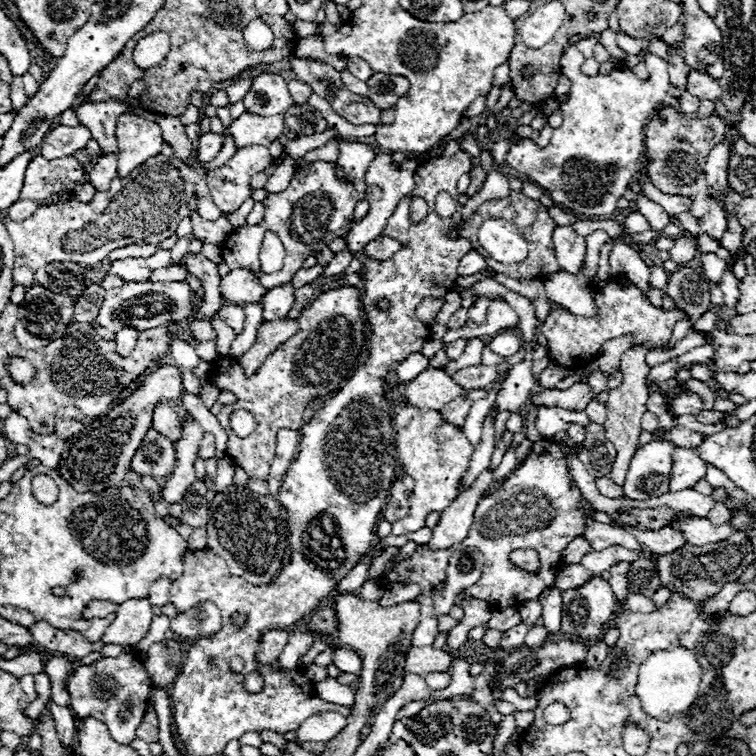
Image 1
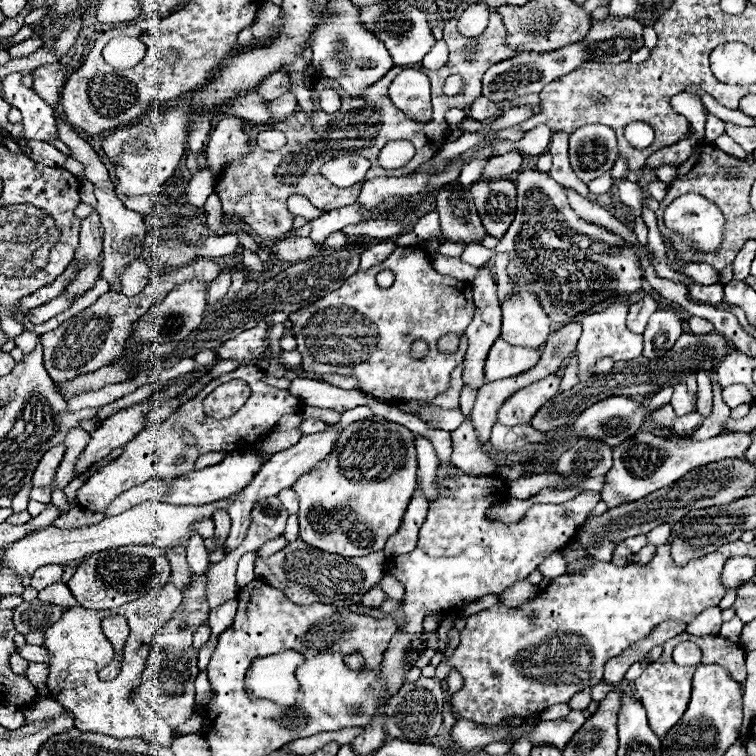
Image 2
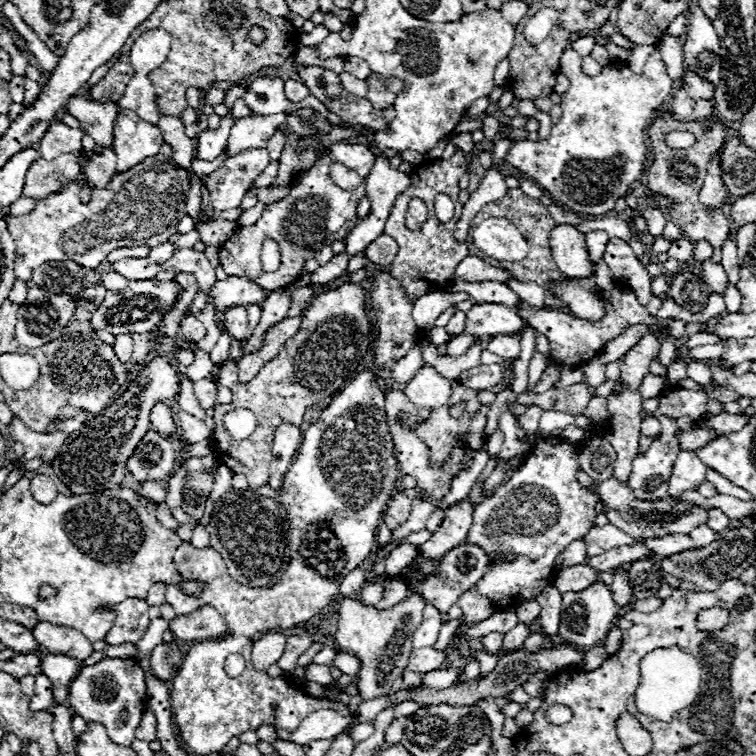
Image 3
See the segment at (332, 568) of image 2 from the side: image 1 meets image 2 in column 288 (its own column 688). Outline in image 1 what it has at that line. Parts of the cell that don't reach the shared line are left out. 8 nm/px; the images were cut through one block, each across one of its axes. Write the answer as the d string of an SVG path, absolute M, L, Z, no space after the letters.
M734 532L728 540L714 542L708 546L692 546L686 544L670 554L656 558L656 570L662 586L666 586L672 594L684 592L688 600L692 600L700 610L704 610L704 598L716 596L724 584L740 578L746 566L754 562L754 552L750 540L742 532Z

